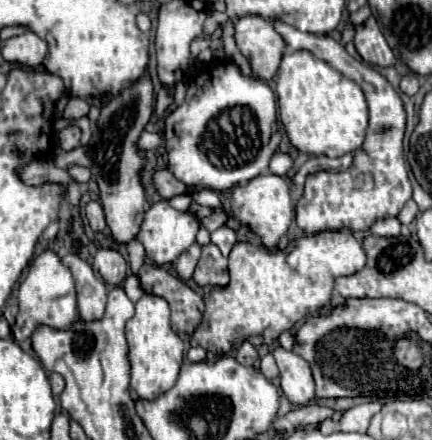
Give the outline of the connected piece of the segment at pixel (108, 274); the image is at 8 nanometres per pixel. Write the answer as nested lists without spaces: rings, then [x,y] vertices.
[[[100,249],[94,255],[94,269],[98,269],[98,273],[102,275],[102,279],[110,285],[110,287],[118,287],[128,271],[128,263],[124,261],[124,257],[114,251],[114,249]]]

